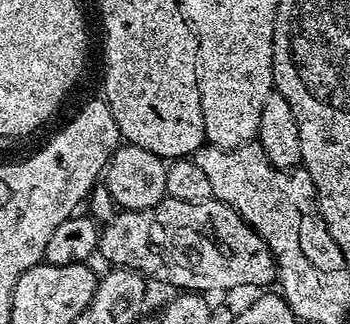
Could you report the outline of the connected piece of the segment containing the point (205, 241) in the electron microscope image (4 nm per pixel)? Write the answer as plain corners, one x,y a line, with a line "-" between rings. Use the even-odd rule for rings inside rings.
165,197
154,208
142,208
141,210
120,210
112,215
107,222
103,223
100,230
100,240
98,243
99,257
104,257
109,267
127,268
136,270
143,274
145,279
151,280
153,283
161,282
164,286
177,286
175,289
180,292
209,292
208,290
240,290
243,286
264,286
260,288
268,288
268,286
277,281
276,277
276,261
270,252
268,245
264,243
262,238
258,236
258,232
254,232
254,228
250,228
250,224
246,224
246,220
242,220
242,216
238,216
238,212
234,208
230,208
225,202
203,202
202,204
186,204
186,200
174,200

